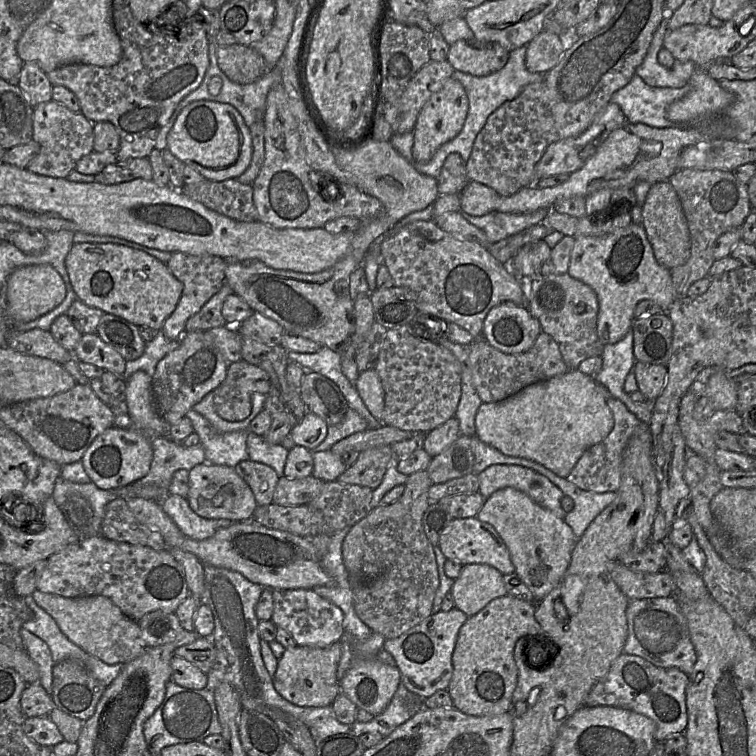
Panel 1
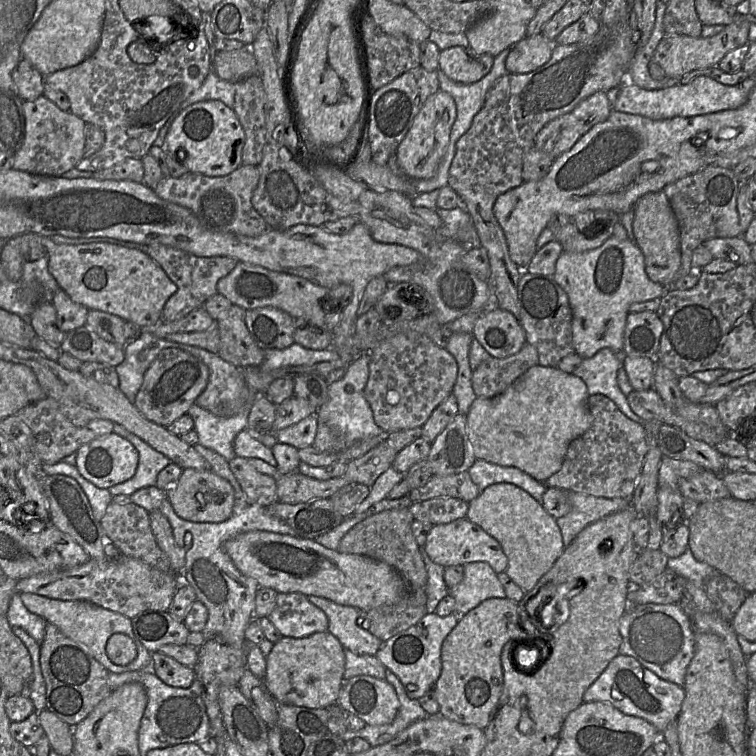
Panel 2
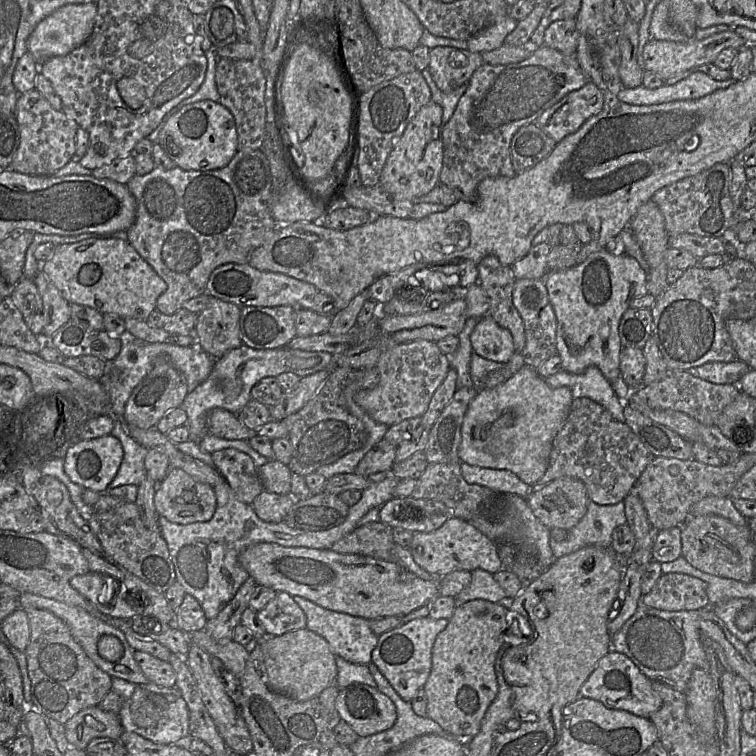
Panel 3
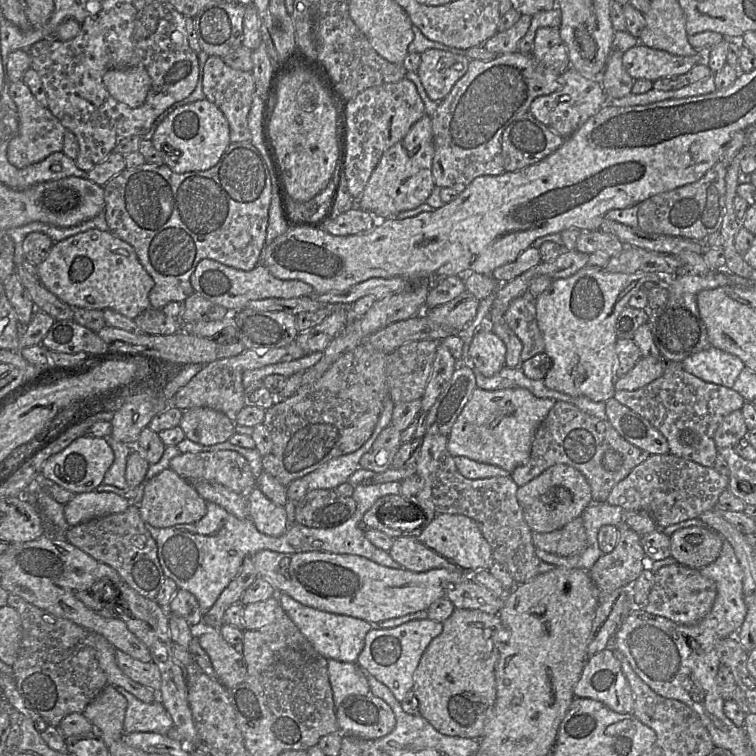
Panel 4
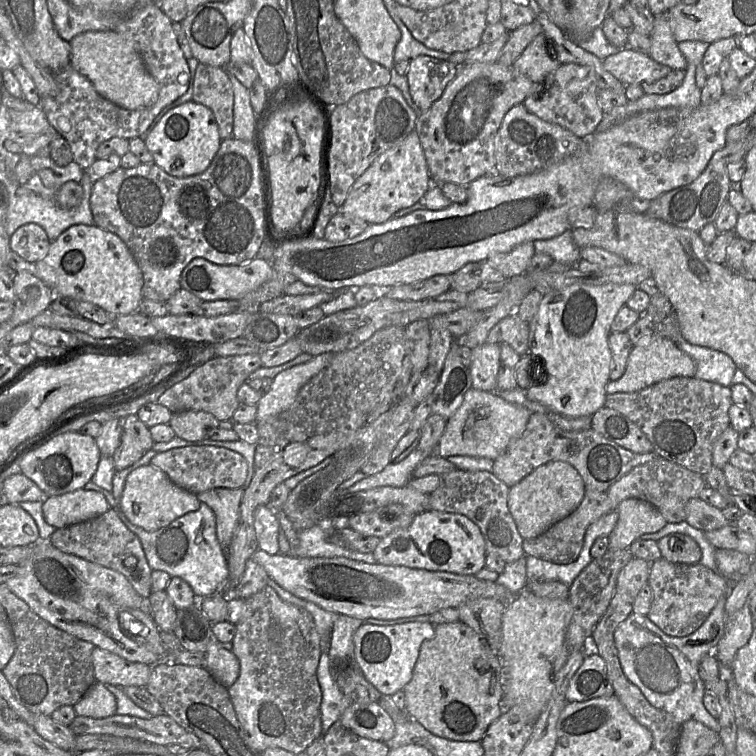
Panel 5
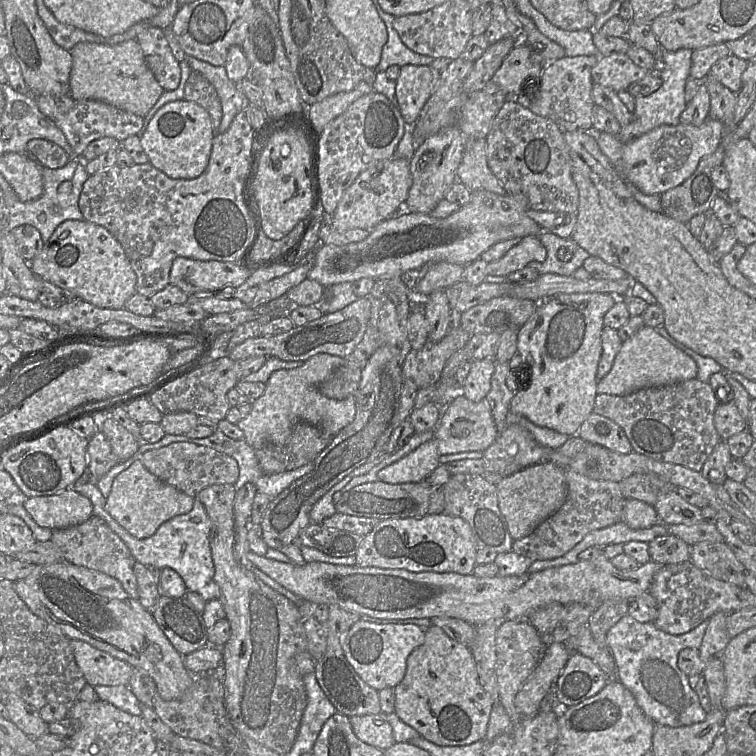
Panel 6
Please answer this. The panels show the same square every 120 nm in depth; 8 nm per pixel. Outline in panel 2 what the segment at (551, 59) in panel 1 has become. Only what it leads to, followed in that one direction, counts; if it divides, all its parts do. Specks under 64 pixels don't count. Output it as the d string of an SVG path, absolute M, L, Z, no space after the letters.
M541 33L525 37L510 50L505 67L509 74L526 74L546 64L557 44Z

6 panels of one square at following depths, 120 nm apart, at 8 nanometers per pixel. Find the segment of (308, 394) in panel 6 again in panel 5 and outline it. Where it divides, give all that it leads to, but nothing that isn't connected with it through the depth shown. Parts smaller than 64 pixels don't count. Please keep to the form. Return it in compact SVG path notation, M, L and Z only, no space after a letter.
M326 352L314 356L310 361L293 366L278 373L271 388L262 395L257 406L255 424L288 409L296 400L300 389L332 360L334 353Z

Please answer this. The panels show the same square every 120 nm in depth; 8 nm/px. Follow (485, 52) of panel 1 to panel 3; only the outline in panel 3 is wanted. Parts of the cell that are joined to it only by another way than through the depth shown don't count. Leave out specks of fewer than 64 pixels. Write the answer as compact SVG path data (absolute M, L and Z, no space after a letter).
M453 47L430 49L428 65L437 87L445 93L465 85L477 68L484 64L480 53L459 50Z

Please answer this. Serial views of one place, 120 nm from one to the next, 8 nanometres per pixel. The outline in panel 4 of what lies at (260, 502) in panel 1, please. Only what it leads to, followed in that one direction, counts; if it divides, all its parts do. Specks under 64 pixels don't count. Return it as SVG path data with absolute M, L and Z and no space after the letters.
M232 450L181 453L171 459L169 468L188 482L216 482L244 497L257 487L248 460Z

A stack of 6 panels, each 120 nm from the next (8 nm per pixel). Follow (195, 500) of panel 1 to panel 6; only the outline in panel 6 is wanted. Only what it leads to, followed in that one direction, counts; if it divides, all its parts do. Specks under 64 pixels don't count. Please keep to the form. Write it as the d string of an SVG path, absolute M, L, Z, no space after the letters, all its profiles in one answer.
M136 460L114 479L105 509L132 536L144 539L152 536L171 518L190 512L194 499L195 497L159 480L140 460Z

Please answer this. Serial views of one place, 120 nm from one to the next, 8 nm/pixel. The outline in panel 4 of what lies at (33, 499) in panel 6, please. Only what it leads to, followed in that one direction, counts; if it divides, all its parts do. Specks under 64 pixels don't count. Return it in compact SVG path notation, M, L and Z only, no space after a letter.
M112 492L78 493L64 505L64 515L70 527L109 514L124 512L130 501Z

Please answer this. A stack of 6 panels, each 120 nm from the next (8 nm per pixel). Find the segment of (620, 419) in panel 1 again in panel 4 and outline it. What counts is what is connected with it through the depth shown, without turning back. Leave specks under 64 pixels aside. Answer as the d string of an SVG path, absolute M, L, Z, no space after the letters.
M556 401L534 435L529 459L510 473L510 477L521 487L547 468L566 464L586 478L592 502L606 502L612 488L649 456L650 453L625 440L608 420L591 416L570 402Z

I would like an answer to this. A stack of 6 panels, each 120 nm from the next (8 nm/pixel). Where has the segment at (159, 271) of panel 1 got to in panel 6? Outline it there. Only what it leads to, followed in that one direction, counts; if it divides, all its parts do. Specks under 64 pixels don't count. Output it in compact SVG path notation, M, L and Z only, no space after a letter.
M85 219L62 222L45 243L42 251L29 263L38 278L68 290L76 298L100 308L122 309L137 292L137 276L122 245L106 228Z

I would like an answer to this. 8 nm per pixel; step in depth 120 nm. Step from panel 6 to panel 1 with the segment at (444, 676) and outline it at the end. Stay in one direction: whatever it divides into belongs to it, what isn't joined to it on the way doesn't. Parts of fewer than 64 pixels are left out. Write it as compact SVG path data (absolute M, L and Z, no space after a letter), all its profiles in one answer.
M506 594L502 597L493 599L477 614L468 617L466 622L459 630L456 645L452 654L453 674L447 690L452 698L453 707L471 716L496 716L496 715L503 714L505 712L509 712L509 709L511 707L512 696L518 680L518 668L515 660L516 643L517 641L518 643L521 643L523 641L522 642L522 647L523 647L524 642L529 637L542 636L542 628L540 624L537 622L537 620L535 619L535 610L536 610L536 602L524 601L521 600L520 598L516 598L514 596Z

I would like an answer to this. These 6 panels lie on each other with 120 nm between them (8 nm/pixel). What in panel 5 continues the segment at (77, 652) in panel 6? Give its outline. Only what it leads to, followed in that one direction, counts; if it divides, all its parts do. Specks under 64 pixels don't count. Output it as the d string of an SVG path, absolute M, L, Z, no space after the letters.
M95 646L92 662L96 682L124 688L126 686L145 687L149 681L150 665L128 661L106 649Z

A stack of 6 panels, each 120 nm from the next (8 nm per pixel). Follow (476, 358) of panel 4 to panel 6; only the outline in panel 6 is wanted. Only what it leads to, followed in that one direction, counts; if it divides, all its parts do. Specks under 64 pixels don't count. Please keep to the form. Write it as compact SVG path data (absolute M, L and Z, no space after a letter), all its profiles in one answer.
M493 358L472 361L459 395L462 394L472 402L483 400L490 391L495 366L496 362Z

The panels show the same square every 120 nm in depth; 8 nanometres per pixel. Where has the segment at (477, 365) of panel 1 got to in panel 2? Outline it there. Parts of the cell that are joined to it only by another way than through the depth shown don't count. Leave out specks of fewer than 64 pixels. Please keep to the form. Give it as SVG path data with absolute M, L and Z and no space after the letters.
M525 344L515 355L499 359L490 357L472 373L472 387L477 397L492 398L504 392L529 368L539 365L537 349Z

